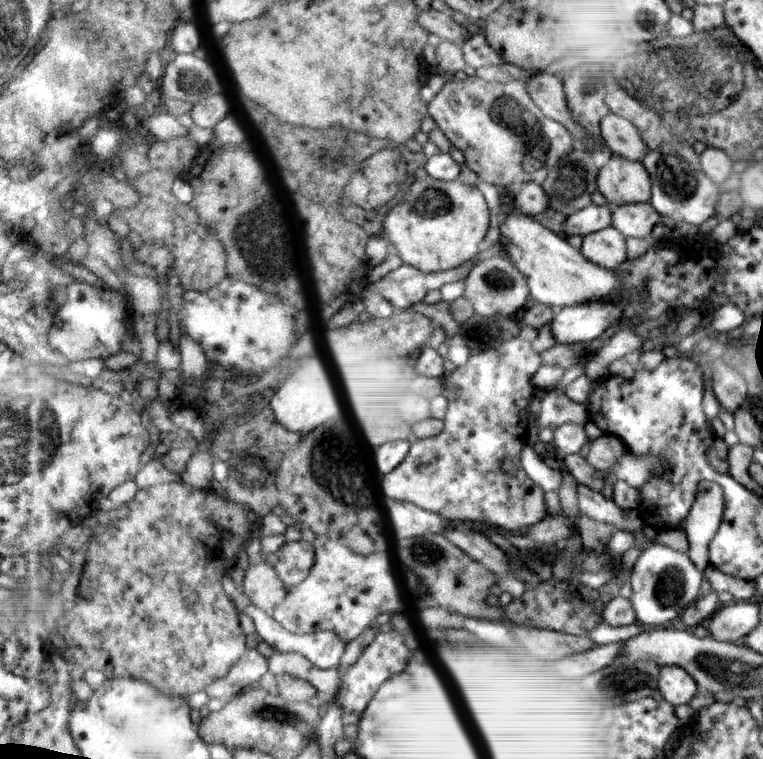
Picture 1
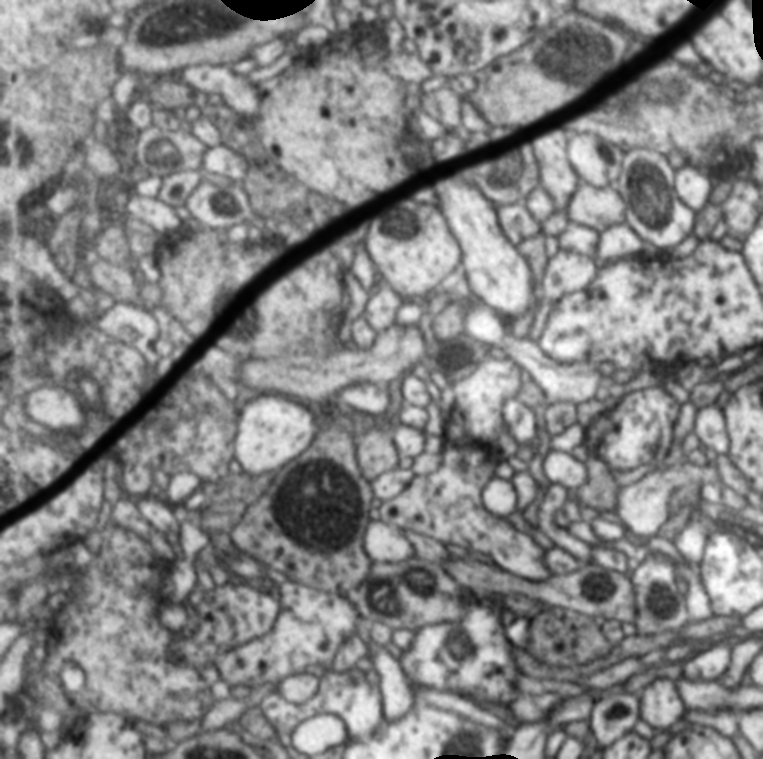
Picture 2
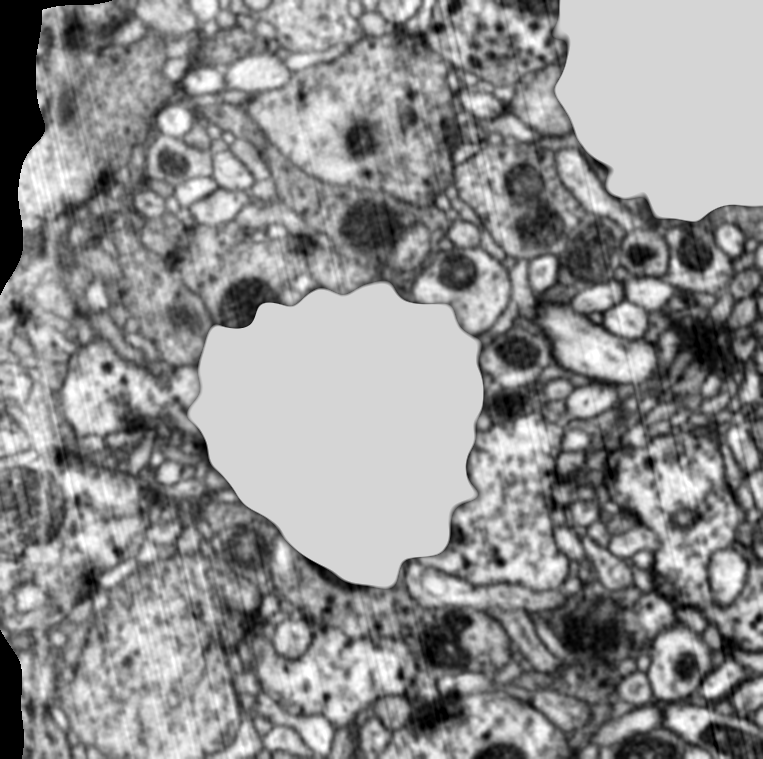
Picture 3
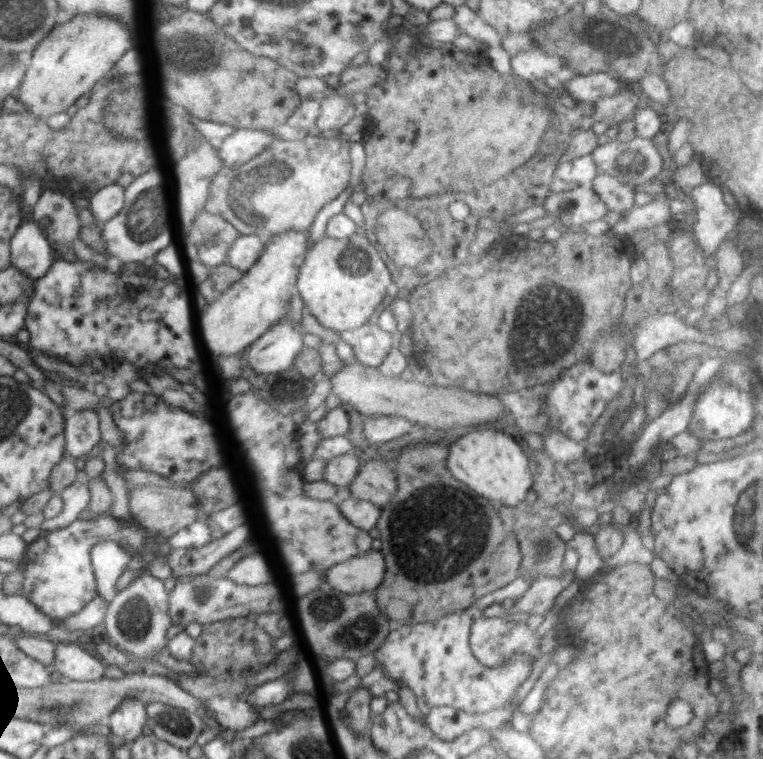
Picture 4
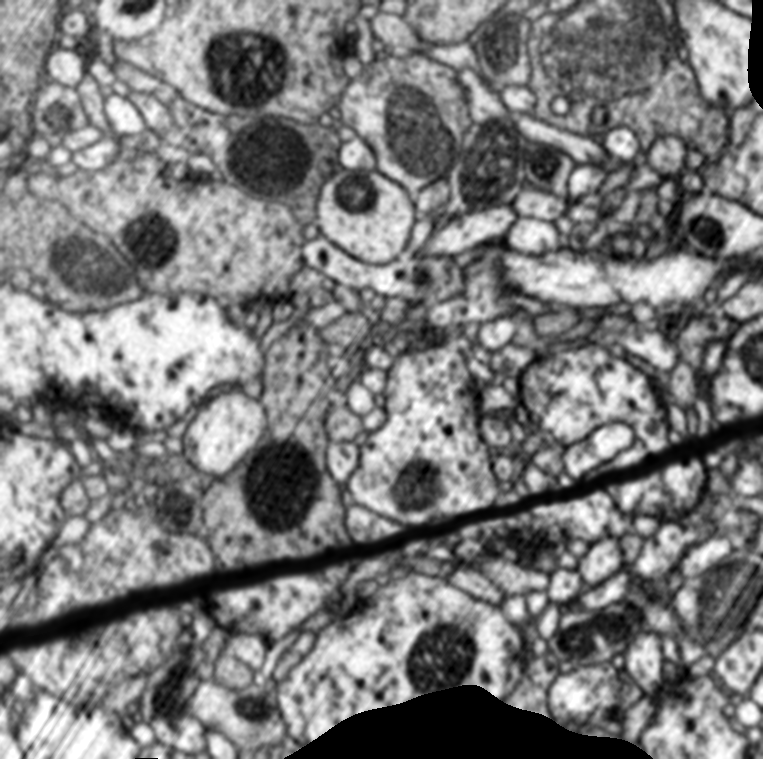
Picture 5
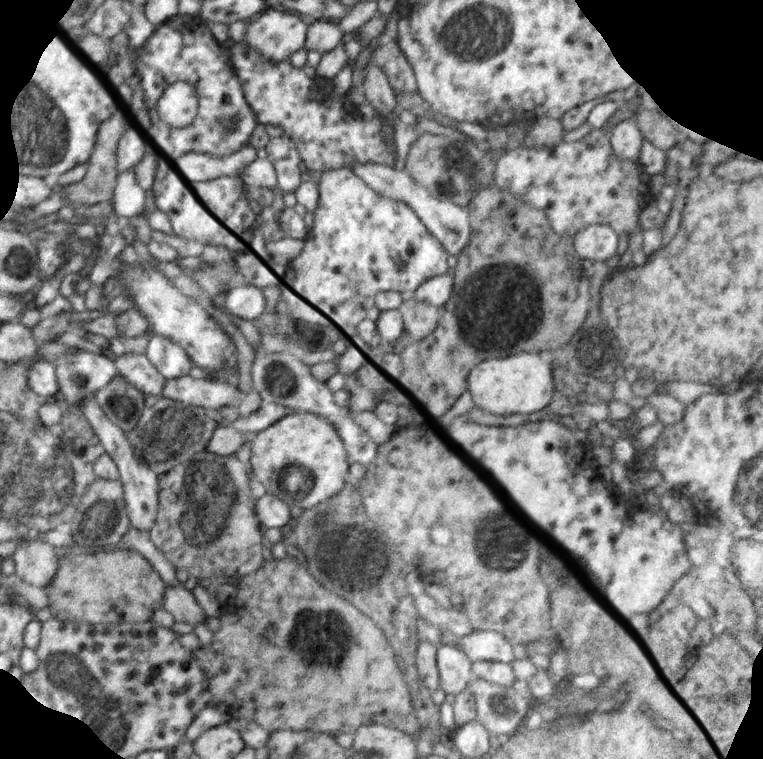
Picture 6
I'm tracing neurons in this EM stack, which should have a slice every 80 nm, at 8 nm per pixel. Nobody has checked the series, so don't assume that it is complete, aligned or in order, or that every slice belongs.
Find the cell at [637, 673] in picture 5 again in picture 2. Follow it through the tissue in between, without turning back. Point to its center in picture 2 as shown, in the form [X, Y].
[661, 708]

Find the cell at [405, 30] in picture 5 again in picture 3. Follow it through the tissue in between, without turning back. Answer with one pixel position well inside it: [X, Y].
[481, 105]

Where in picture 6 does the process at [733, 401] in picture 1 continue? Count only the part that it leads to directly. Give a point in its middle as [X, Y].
[129, 198]

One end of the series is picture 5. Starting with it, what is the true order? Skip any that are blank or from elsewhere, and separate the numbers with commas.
5, 6, 3, 1, 4, 2

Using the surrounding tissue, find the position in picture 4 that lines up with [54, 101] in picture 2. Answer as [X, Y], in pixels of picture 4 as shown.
[730, 116]

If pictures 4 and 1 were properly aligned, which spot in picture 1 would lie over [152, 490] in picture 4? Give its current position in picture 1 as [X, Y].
[666, 452]

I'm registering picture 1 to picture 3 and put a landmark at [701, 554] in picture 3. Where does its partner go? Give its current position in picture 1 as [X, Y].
[680, 481]

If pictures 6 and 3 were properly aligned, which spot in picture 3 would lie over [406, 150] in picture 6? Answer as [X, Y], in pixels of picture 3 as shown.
[503, 635]

